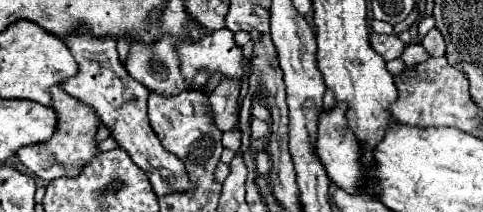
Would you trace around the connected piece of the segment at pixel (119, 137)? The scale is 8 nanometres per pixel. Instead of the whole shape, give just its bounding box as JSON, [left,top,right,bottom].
[61,31,191,195]

